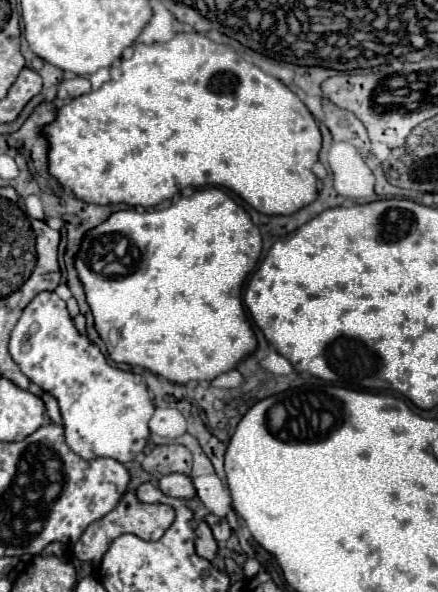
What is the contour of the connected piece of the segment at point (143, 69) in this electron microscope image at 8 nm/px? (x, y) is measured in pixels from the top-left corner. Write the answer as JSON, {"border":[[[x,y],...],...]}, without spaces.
{"border":[[[192,32],[192,34],[176,34],[170,42],[156,42],[156,44],[140,44],[136,42],[132,46],[132,56],[128,60],[118,60],[110,68],[110,82],[102,84],[98,90],[82,94],[78,98],[72,98],[64,106],[58,108],[58,114],[54,122],[46,124],[42,128],[42,134],[48,140],[48,172],[62,184],[64,188],[70,188],[76,198],[90,202],[90,204],[128,204],[128,206],[158,206],[164,200],[172,200],[182,188],[186,186],[219,186],[232,192],[236,192],[240,198],[244,198],[252,208],[256,208],[262,214],[294,214],[300,208],[314,202],[318,196],[318,178],[312,174],[312,164],[318,160],[322,136],[320,130],[310,114],[310,110],[304,106],[304,102],[278,78],[264,74],[258,66],[242,60],[234,50],[230,50],[224,44],[216,44],[208,40],[204,34]]]}

